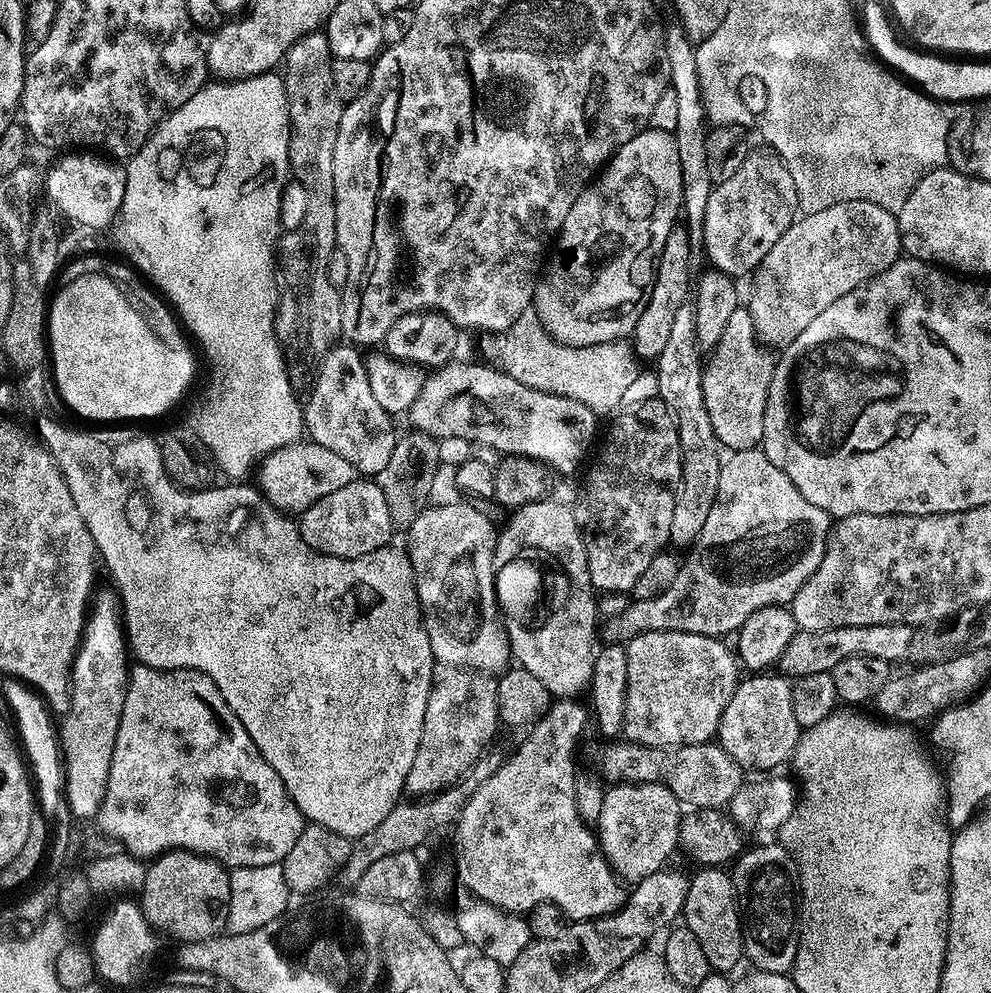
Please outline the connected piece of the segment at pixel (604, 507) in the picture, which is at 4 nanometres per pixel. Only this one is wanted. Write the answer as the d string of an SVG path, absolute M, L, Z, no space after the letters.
M659 398L640 404L636 408L625 411L625 416L617 415L612 425L608 428L608 433L599 441L598 447L595 449L594 455L591 457L590 463L587 465L588 473L584 476L584 485L580 488L580 493L576 496L576 504L574 503L574 511L576 513L576 521L580 527L580 533L584 539L586 546L586 562L590 566L590 578L592 579L593 589L599 590L604 594L628 594L631 593L634 582L638 582L638 578L650 567L650 562L654 562L654 558L658 553L665 551L670 544L670 522L674 519L674 502L676 501L676 491L680 485L682 478L682 446L678 436L678 426L675 418L670 414L670 410L662 403Z

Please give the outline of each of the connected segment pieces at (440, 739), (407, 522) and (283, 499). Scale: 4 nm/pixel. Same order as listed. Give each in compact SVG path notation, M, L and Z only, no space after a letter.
M437 663L432 669L432 689L426 702L426 718L422 722L422 742L418 742L418 754L414 754L410 774L406 774L405 793L412 798L423 798L459 784L463 776L471 772L480 755L491 745L488 743L491 742L499 724L496 680L489 673Z
M408 430L401 435L394 446L394 454L390 458L386 470L382 470L378 483L382 494L386 494L386 510L390 510L393 529L411 529L414 518L422 514L424 508L429 507L428 495L432 492L432 483L436 480L436 467L441 467L440 445L436 437Z
M297 442L279 448L272 453L267 463L259 467L259 472L260 491L284 514L305 512L314 502L318 502L318 498L326 498L326 494L342 490L342 486L351 483L358 476L356 468L350 466L346 458L326 450L326 446L318 446L311 442Z

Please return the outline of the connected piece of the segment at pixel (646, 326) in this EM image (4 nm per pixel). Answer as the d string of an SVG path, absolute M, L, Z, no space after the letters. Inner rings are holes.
M675 226L670 230L670 236L666 240L660 261L657 264L656 278L652 289L649 290L649 301L646 302L645 309L642 310L641 317L638 318L635 331L630 336L635 353L641 361L652 362L655 361L658 354L662 354L678 306L682 306L689 299L692 284L692 277L690 278L692 252L694 252L694 245L688 237L687 227Z

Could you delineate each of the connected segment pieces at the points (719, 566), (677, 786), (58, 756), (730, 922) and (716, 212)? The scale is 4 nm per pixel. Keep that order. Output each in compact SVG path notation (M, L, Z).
M751 448L731 453L720 465L718 494L714 498L714 506L710 509L710 515L702 525L702 534L698 534L695 547L687 553L687 555L689 554L688 561L685 559L681 563L678 578L674 578L670 590L666 590L666 594L653 600L636 600L629 603L627 608L618 615L607 617L602 624L603 639L605 636L608 639L605 641L608 642L627 642L644 632L689 632L717 638L728 638L728 635L731 637L733 634L739 633L742 622L746 622L746 618L750 618L750 614L754 614L754 610L762 610L766 606L775 604L791 605L794 594L798 594L798 590L802 590L802 586L810 578L810 574L814 574L814 570L818 570L818 564L822 562L822 554L826 554L828 535L832 533L833 523L833 517L828 516L826 510L818 510L818 506L814 506L814 502L806 502L806 498L802 498L802 494L798 494L798 486L794 486L794 482L790 482L790 478L786 478L786 474L782 474L782 470L778 470L778 466L774 466L774 462L770 462L770 458L766 458L763 450Z
M709 742L706 744L683 744L680 748L647 748L645 744L612 744L600 756L599 775L608 782L622 784L661 784L674 794L681 805L690 807L692 810L720 810L738 794L740 785L745 783L746 776L742 769L726 754L726 750L720 748L719 743Z
M8 682L4 688L4 696L10 707L16 711L16 724L20 727L19 739L22 741L23 751L26 753L27 763L34 773L34 788L38 793L39 807L45 813L63 809L66 804L64 795L64 770L62 767L62 753L58 743L58 732L52 728L52 720L45 701L31 687L20 682Z
M700 866L695 869L692 880L687 881L688 889L682 913L683 927L698 940L706 954L709 969L716 974L731 973L731 968L742 964L744 934L740 930L740 909L736 906L736 889L732 877L723 867Z
M763 150L764 152L749 151L746 162L742 162L741 168L726 182L715 185L710 194L710 202L706 202L706 218L704 219L704 243L702 251L708 255L708 260L713 269L724 272L733 278L747 277L755 273L756 268L770 254L774 242L790 230L790 226L798 219L798 194L794 190L794 182L790 178L790 170L778 158L775 152Z

